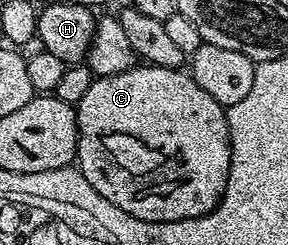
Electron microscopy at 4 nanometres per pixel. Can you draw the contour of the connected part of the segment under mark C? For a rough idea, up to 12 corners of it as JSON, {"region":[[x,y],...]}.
{"region":[[136,64],[78,102],[77,169],[128,216],[210,214],[226,110]]}

